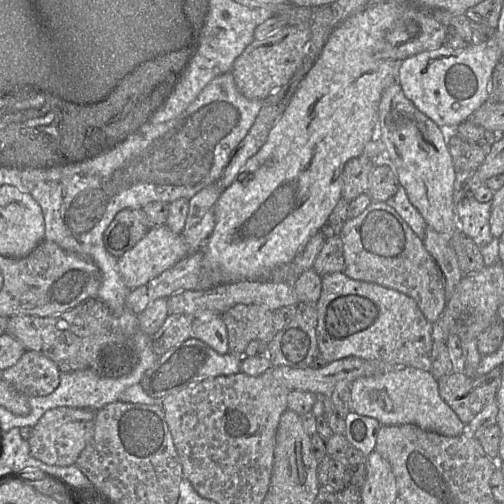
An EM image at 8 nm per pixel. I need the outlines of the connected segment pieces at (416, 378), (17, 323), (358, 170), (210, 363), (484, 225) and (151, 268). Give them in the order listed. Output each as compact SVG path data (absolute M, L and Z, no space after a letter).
M393 366L375 376L361 377L350 384L351 411L372 417L381 425L414 424L443 436L458 436L466 431L456 413L439 393L438 381L427 368Z
M96 296L50 317L11 317L6 332L19 340L26 350L39 352L54 361L61 372L92 370L99 376L120 378L130 374L138 362L137 352L119 326L118 318Z
M364 154L350 159L342 172L342 198L351 202L368 193L369 175L374 167L375 163Z
M190 337L160 356L156 363L144 373L139 384L149 396L159 401L161 405L161 401L166 396L177 393L190 385L217 376L238 373L241 371L241 361L242 357L230 352L219 354L203 341Z
M466 196L455 205L458 229L479 247L493 239L490 230L491 204L479 203L472 196Z
M167 225L151 227L133 248L118 259L119 273L126 286L133 290L173 267L187 254L188 246L182 234L172 232Z

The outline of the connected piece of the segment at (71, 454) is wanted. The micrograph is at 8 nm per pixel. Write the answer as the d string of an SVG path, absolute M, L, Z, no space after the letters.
M61 406L46 411L33 427L29 438L30 454L48 465L70 466L76 463L94 428L96 411L87 408Z

